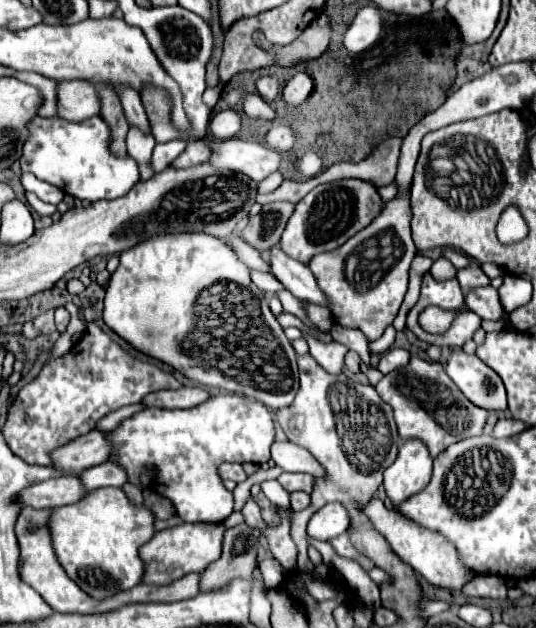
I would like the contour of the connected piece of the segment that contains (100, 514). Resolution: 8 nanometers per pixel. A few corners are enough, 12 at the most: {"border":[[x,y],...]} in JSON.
{"border":[[121,489],[55,507],[59,565],[87,595],[141,583],[153,513]]}

